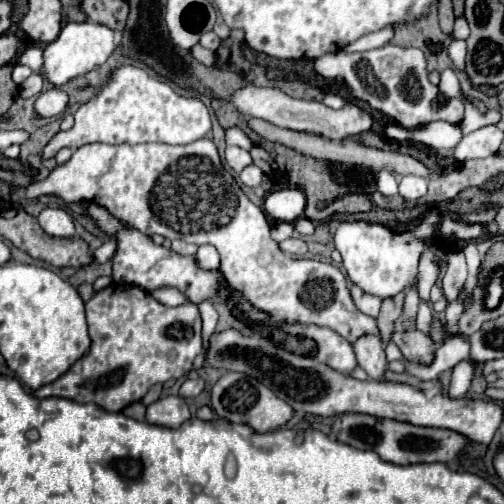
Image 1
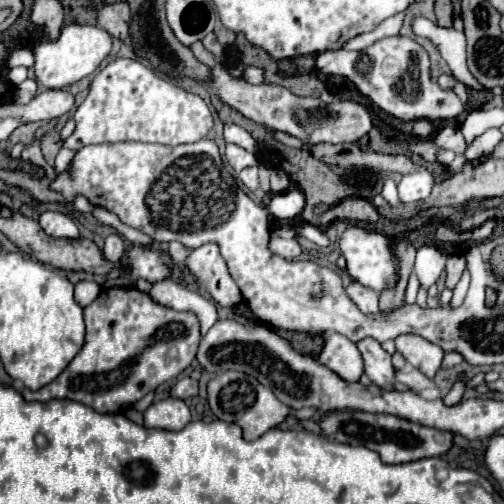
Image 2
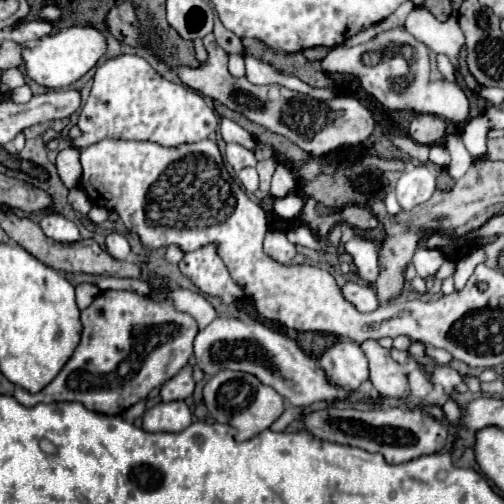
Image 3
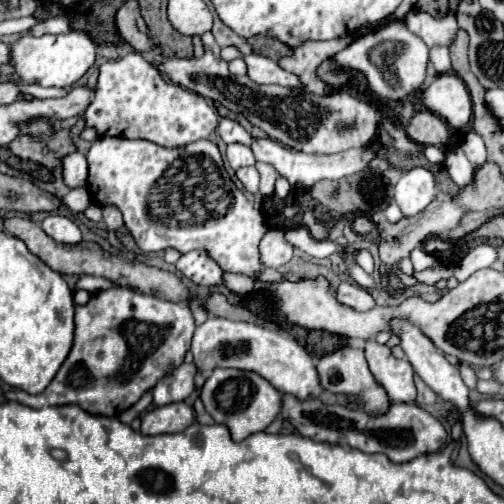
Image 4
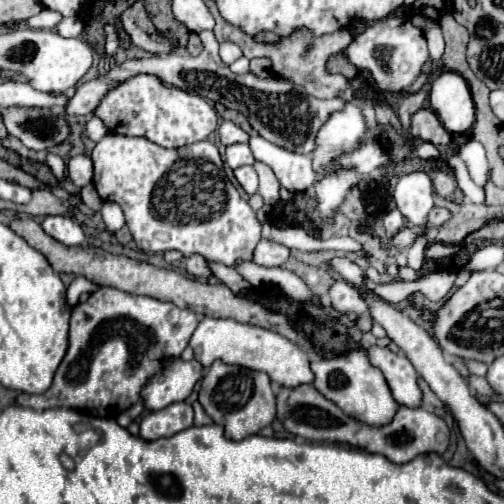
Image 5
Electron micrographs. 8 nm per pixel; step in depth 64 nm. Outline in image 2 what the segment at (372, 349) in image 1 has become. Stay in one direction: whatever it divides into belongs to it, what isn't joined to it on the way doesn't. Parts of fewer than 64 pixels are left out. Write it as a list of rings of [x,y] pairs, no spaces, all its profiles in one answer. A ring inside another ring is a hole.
[[[364,338],[358,344],[358,350],[362,354],[364,360],[364,372],[366,376],[378,384],[384,390],[392,390],[392,378],[394,378],[394,368],[390,362],[390,354],[386,350],[382,350],[380,342],[374,338]]]

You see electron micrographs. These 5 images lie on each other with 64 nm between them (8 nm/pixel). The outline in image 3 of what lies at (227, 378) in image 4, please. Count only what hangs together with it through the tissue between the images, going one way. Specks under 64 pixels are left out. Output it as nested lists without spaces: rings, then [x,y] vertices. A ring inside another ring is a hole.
[[[234,370],[218,372],[206,382],[204,402],[216,422],[232,424],[238,430],[236,440],[250,440],[258,436],[260,432],[268,430],[284,412],[284,400],[276,394],[276,390],[260,384],[260,380],[256,380],[256,376],[252,374]]]

